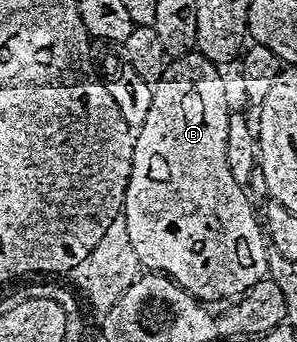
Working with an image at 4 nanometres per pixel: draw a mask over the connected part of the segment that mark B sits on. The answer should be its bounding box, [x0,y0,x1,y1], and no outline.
[121,53,269,301]

